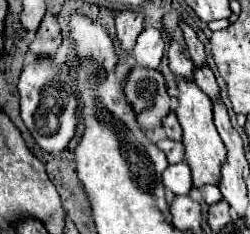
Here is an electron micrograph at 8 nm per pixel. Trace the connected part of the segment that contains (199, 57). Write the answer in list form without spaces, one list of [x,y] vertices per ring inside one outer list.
[[[181,23],[181,31],[183,31],[183,35],[185,35],[185,43],[187,43],[187,49],[189,49],[189,55],[191,55],[193,67],[195,67],[195,69],[199,69],[199,67],[207,65],[203,43],[197,39],[195,31],[193,31],[189,25],[185,25],[185,23]]]

